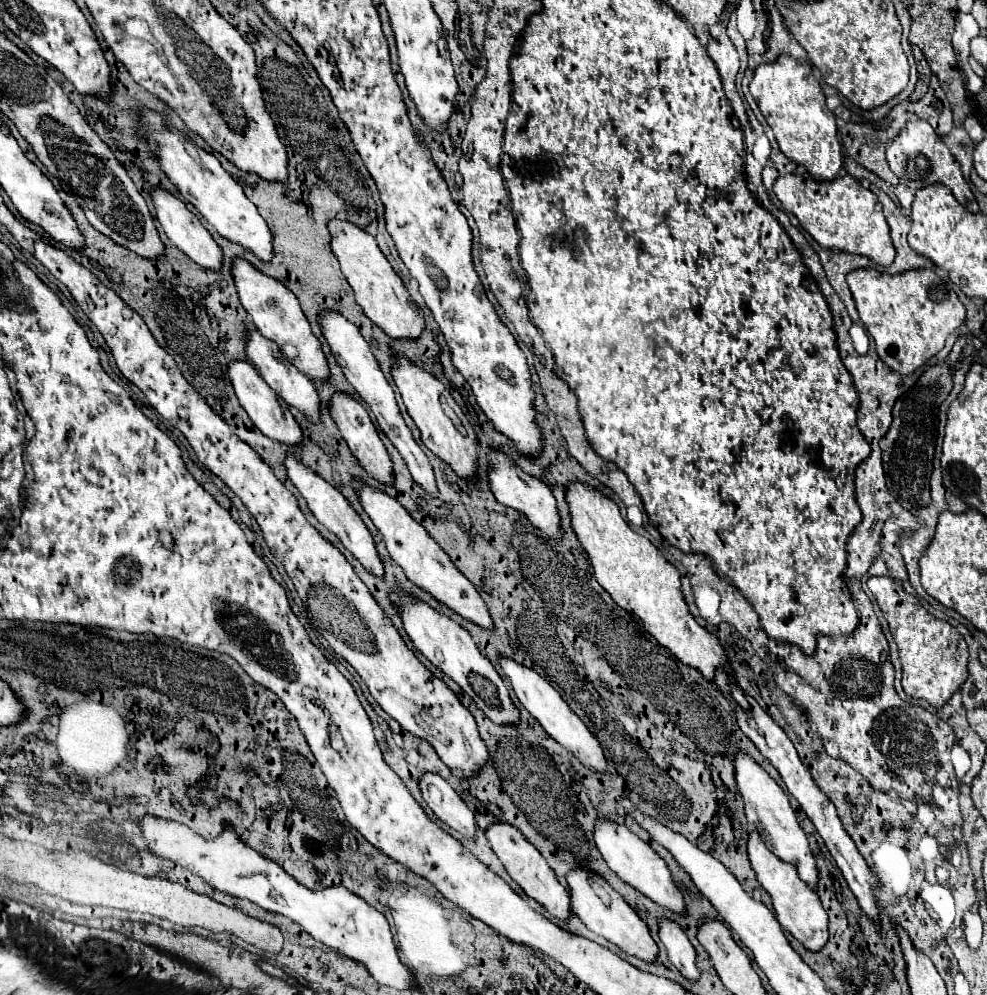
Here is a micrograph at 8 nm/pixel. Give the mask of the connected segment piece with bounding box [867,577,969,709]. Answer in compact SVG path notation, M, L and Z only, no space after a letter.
M869 577L867 587L875 595L877 605L881 607L891 635L899 647L899 659L903 665L901 685L905 693L915 699L925 699L935 709L941 709L967 679L969 651L963 635L953 625L927 613L919 599L905 593L897 581L889 577Z

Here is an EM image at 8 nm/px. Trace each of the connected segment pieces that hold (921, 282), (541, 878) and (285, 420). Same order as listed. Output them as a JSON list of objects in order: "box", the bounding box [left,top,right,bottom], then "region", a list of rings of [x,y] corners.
[{"box":[847,269,965,375],"region":[[[855,269],[847,275],[859,317],[875,339],[875,351],[881,361],[901,373],[911,375],[915,369],[935,357],[949,333],[963,325],[965,307],[957,293],[933,269],[913,269],[899,275],[879,273],[875,269]]]},{"box":[485,821,571,919],"region":[[[497,821],[493,825],[489,825],[485,829],[485,837],[491,843],[493,853],[499,857],[499,861],[505,865],[507,873],[511,875],[513,881],[519,883],[519,887],[533,897],[535,901],[539,901],[551,915],[555,915],[557,919],[567,919],[571,905],[569,905],[569,893],[565,891],[565,887],[557,881],[553,869],[547,865],[545,857],[525,839],[525,835],[521,835],[521,831],[517,831],[517,827],[513,827],[511,823],[505,821]]]},{"box":[227,359,301,443],"region":[[[233,359],[233,363],[229,363],[227,367],[227,375],[233,383],[233,389],[235,389],[235,395],[239,397],[239,403],[241,407],[247,411],[247,415],[251,417],[251,421],[271,439],[277,439],[277,441],[283,441],[283,443],[301,443],[301,427],[297,425],[297,421],[293,419],[291,411],[289,411],[289,405],[261,379],[261,375],[257,373],[257,369],[245,361],[245,359]]]}]

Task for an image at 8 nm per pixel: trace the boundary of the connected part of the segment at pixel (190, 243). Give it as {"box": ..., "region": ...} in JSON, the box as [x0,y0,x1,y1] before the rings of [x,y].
{"box":[149,187,223,269],"region":[[[153,187],[153,189],[149,191],[149,195],[151,195],[151,201],[153,201],[153,205],[155,205],[155,213],[157,213],[157,219],[159,219],[161,227],[163,227],[165,235],[167,235],[187,257],[191,257],[191,259],[193,259],[195,263],[199,263],[201,267],[219,269],[219,267],[221,267],[221,257],[223,257],[223,255],[221,255],[221,249],[219,249],[219,245],[211,239],[209,231],[203,227],[203,223],[199,221],[199,217],[197,217],[195,213],[191,213],[181,199],[177,199],[173,193],[169,193],[169,191],[163,189],[163,187]]]}

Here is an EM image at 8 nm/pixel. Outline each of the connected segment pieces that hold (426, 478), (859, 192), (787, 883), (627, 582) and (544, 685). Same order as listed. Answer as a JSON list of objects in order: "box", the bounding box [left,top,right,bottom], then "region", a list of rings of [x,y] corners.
[{"box":[321,311,437,495],"region":[[[323,311],[321,313],[321,333],[323,337],[327,339],[329,347],[331,347],[331,353],[335,355],[339,367],[343,369],[345,373],[345,379],[355,387],[355,391],[361,395],[361,399],[371,407],[371,411],[375,413],[375,419],[377,419],[377,425],[381,427],[381,431],[391,439],[391,443],[397,447],[397,451],[403,455],[413,479],[425,489],[429,491],[431,495],[437,495],[437,487],[435,487],[435,475],[433,475],[433,469],[431,469],[431,463],[427,459],[427,455],[423,453],[423,449],[415,443],[415,439],[411,437],[411,431],[409,427],[405,425],[405,419],[401,417],[399,413],[399,407],[397,407],[397,401],[395,401],[395,395],[393,395],[393,389],[389,387],[383,371],[379,369],[379,363],[377,359],[373,357],[367,341],[363,339],[363,335],[359,333],[359,329],[349,323],[343,315],[337,315],[337,311]]]},{"box":[773,173,895,267],"region":[[[789,173],[775,181],[773,191],[781,205],[791,211],[801,227],[825,249],[865,255],[871,261],[889,267],[895,259],[895,247],[889,237],[889,225],[879,199],[851,175],[833,181],[815,181],[809,173]]]},{"box":[747,831,827,951],"region":[[[749,831],[749,841],[747,841],[747,855],[749,863],[757,875],[759,885],[771,895],[773,899],[773,909],[777,915],[779,925],[789,931],[797,941],[801,941],[809,951],[819,951],[827,943],[827,913],[823,911],[817,893],[799,879],[797,871],[793,865],[781,861],[777,855],[769,851],[769,847],[763,843],[761,835],[757,831]]]},{"box":[565,479,731,681],"region":[[[573,479],[573,483],[569,483],[565,489],[565,503],[569,507],[571,527],[579,539],[579,545],[589,557],[593,575],[613,597],[613,601],[629,611],[663,647],[667,647],[685,665],[697,667],[709,681],[713,681],[717,667],[731,669],[725,665],[727,657],[719,639],[707,633],[689,613],[681,593],[679,571],[649,539],[629,529],[619,513],[617,503],[579,479]]]},{"box":[497,655,605,773],"region":[[[499,655],[499,665],[497,667],[511,681],[511,687],[513,687],[517,699],[521,701],[521,705],[541,723],[541,727],[555,741],[559,741],[563,747],[567,747],[591,771],[597,773],[597,771],[605,769],[605,755],[603,755],[603,749],[601,749],[599,741],[591,735],[591,731],[585,727],[585,723],[573,713],[573,709],[563,701],[563,697],[549,685],[549,681],[545,681],[537,671],[533,671],[533,669],[529,669],[529,667],[509,659],[509,657],[505,657],[505,655]]]}]

